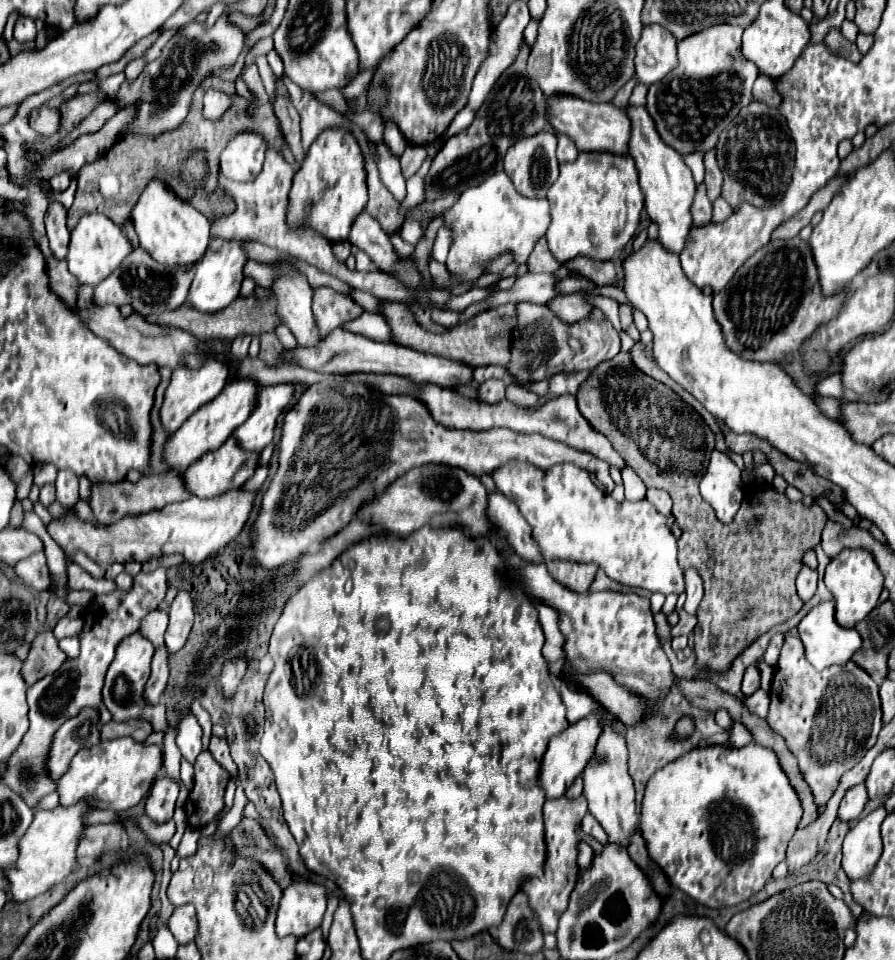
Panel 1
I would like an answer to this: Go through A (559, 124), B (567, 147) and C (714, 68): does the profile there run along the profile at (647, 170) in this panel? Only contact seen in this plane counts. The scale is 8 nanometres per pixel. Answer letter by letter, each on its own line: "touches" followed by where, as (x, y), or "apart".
A: touches (630, 131)
B: apart
C: touches (659, 134)

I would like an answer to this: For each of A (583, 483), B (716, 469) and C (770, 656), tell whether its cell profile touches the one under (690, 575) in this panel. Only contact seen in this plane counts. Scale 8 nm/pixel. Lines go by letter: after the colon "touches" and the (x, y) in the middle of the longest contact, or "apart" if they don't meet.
A: touches (684, 581)
B: apart
C: apart

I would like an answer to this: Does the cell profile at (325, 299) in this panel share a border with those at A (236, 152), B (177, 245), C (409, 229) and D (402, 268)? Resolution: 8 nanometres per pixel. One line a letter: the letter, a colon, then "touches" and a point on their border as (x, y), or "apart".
A: apart
B: apart
C: apart
D: apart

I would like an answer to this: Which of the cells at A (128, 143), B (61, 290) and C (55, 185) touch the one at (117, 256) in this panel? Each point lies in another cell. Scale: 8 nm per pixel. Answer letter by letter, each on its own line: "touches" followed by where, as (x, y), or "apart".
A: touches (101, 213)
B: touches (71, 272)
C: apart

